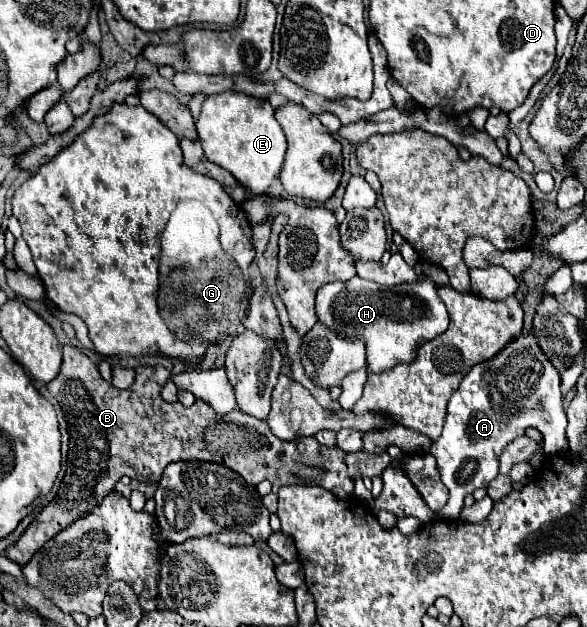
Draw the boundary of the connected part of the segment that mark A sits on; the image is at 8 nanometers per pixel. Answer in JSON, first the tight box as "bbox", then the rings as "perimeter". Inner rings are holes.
{"bbox":[430,331,566,521],"perimeter":[[[532,331],[514,339],[514,343],[504,347],[494,359],[478,363],[450,397],[444,431],[430,447],[430,453],[438,463],[440,479],[450,493],[448,503],[438,515],[448,521],[458,519],[466,493],[474,493],[478,487],[488,487],[498,475],[498,455],[502,453],[502,447],[524,435],[528,427],[536,427],[544,433],[546,455],[566,455],[566,423],[560,373],[554,371],[546,355],[542,355]]]}

